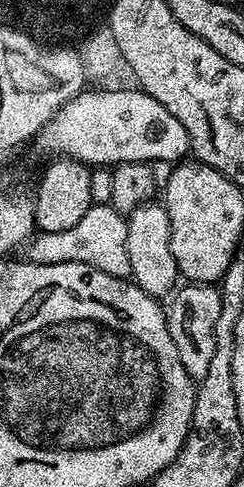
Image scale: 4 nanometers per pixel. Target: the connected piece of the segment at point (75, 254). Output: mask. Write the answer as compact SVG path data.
M92 204L89 212L81 216L73 228L65 232L41 232L32 237L29 243L30 261L37 264L89 264L101 272L109 272L109 276L118 278L131 278L131 265L129 264L129 248L125 248L127 235L127 220L110 204L97 206Z

